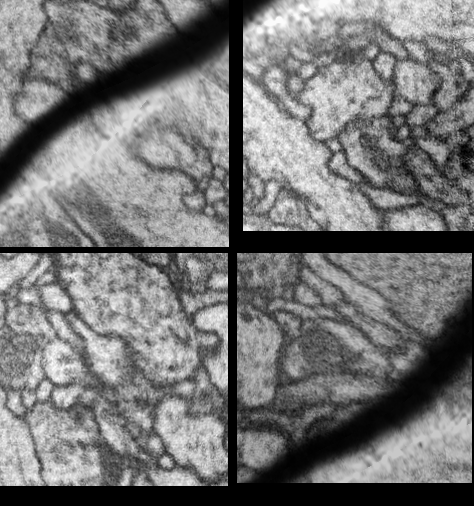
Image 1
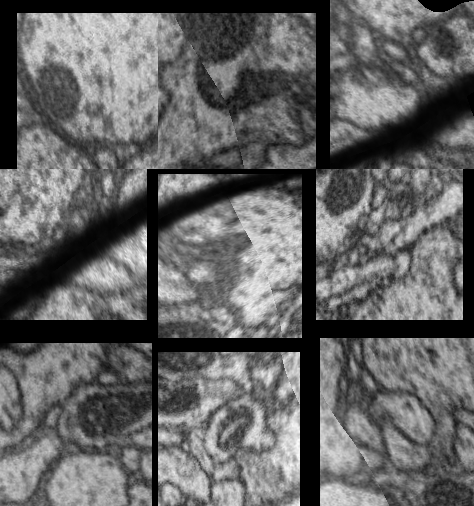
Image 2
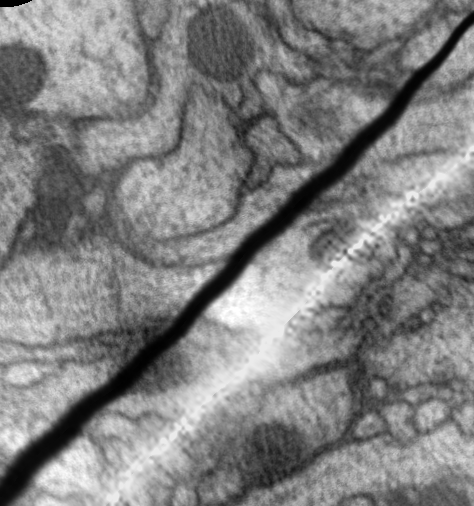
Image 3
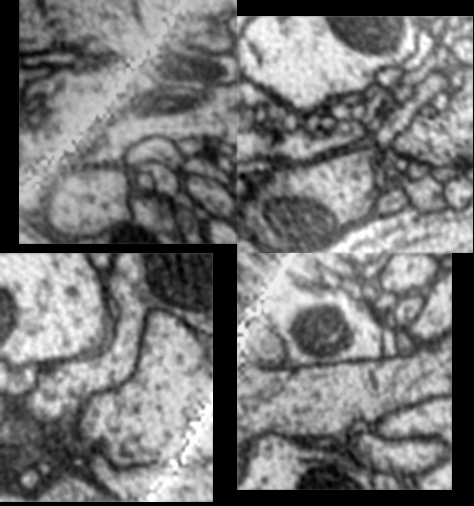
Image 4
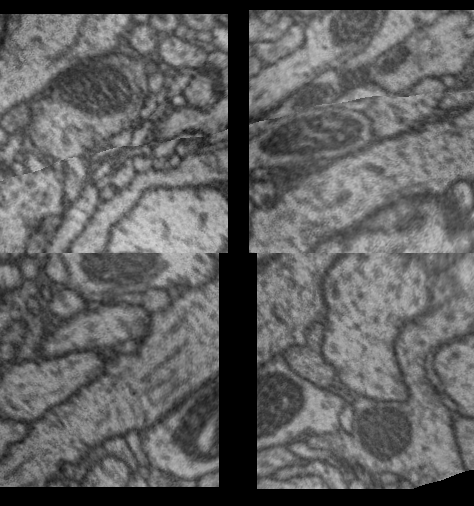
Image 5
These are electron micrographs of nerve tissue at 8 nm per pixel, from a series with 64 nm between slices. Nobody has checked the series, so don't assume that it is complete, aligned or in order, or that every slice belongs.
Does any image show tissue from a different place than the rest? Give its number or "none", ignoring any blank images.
1

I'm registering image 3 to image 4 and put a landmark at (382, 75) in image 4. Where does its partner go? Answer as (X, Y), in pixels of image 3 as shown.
(368, 285)

